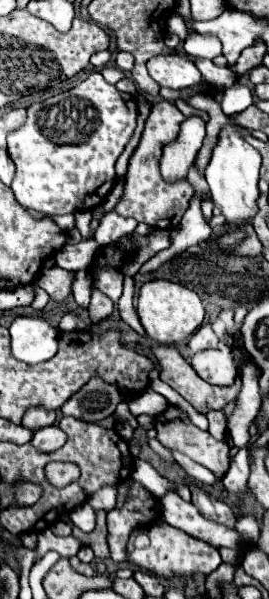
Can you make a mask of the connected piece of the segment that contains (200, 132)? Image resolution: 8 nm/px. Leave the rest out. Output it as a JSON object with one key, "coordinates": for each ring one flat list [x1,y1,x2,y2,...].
{"coordinates":[[190,115,182,121,178,139,174,143,166,143,166,147,162,149,160,163,160,171,166,181,174,183,174,179,186,179,188,169,194,165,196,155,206,137,204,125,206,123,202,117]]}

